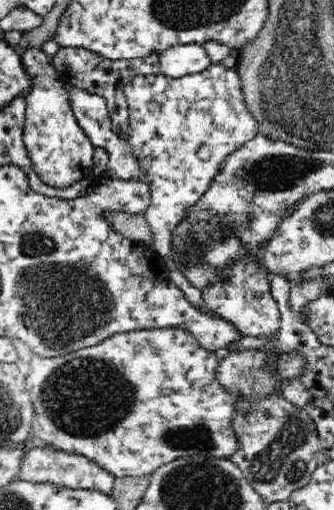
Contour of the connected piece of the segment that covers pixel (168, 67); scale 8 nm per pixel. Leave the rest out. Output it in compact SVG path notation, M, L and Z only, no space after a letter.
M195 43L174 46L159 54L159 71L171 78L199 74L212 64L204 46Z

